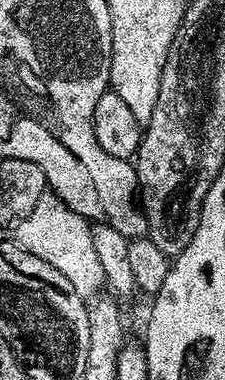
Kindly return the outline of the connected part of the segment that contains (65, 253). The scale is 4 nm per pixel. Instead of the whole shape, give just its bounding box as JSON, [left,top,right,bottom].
[17,190,105,298]

